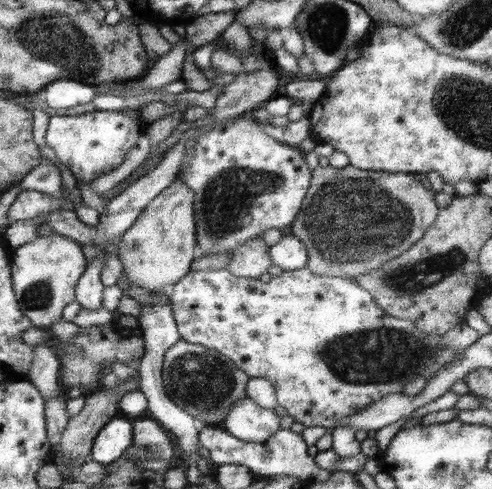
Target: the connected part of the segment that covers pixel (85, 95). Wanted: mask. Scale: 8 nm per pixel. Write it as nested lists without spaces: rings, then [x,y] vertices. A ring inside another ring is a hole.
[[[58,79],[46,85],[44,92],[44,100],[50,108],[74,108],[78,104],[88,104],[92,101],[98,88],[72,80]]]

